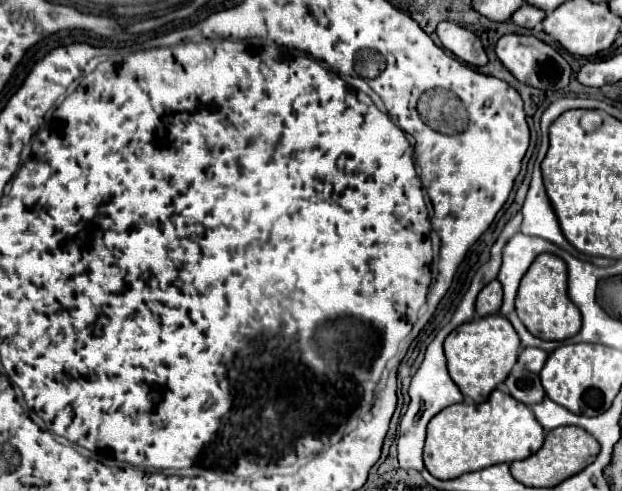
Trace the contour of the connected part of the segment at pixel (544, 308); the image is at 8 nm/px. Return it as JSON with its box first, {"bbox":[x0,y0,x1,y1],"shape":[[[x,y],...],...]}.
{"bbox":[515,253,581,341],"shape":[[[543,253],[531,263],[529,271],[521,279],[519,293],[515,299],[515,311],[523,325],[539,339],[565,341],[579,333],[581,313],[567,295],[567,265],[561,257]]]}

